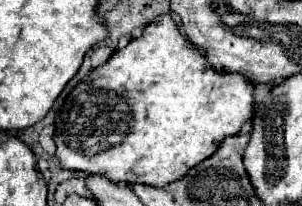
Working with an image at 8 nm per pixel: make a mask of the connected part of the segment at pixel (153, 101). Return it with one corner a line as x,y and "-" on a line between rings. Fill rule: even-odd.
158,16
152,24
148,24
142,32
142,36
132,38
128,46
114,52
114,56
100,68
92,70
86,80
82,80
66,98
62,110
60,110
60,124
58,124
58,160
66,170
80,170
86,174
102,172
114,182
128,182
128,184
146,184
146,186
168,186
180,178
184,178
196,164
210,158
222,144
224,138
236,136
246,120
254,114
254,82
246,78
244,74
232,74
232,72
218,72
214,66
206,60
204,52
200,52
188,38
178,30
174,20
166,16
-
126,104
130,108
130,126
126,128

